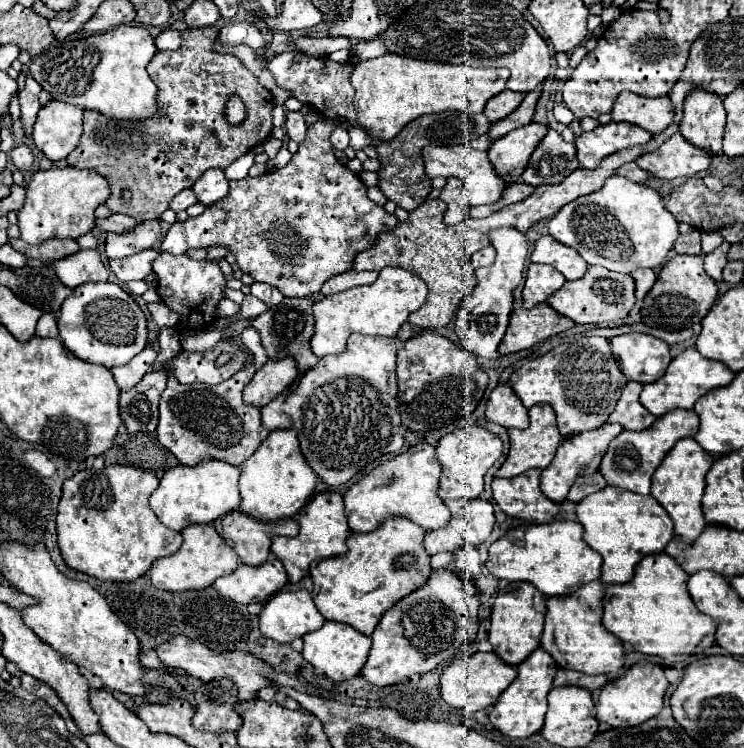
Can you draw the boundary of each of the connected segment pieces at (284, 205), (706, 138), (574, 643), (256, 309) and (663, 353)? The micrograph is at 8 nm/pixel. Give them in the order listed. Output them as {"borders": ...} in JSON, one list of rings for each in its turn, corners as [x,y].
{"borders":[[[[319,119],[309,127],[307,137],[299,143],[291,161],[277,171],[267,171],[259,177],[245,177],[229,181],[229,193],[219,203],[207,207],[201,215],[189,217],[183,223],[173,223],[161,239],[161,251],[171,255],[183,255],[189,249],[199,247],[227,247],[235,257],[243,273],[249,273],[255,281],[277,287],[285,297],[311,297],[319,293],[321,285],[333,275],[345,273],[353,267],[357,253],[375,245],[381,233],[393,231],[397,225],[395,215],[367,199],[367,187],[359,175],[341,165],[329,143],[329,135],[335,125],[329,119]]],[[[691,91],[685,103],[685,115],[679,125],[679,133],[695,147],[719,155],[721,137],[725,127],[723,99],[707,91]]],[[[591,581],[571,595],[549,597],[545,631],[541,637],[541,647],[547,651],[561,669],[575,669],[587,675],[617,675],[625,665],[623,641],[611,635],[603,623],[603,595],[605,585],[601,581]]],[[[247,295],[245,301],[241,303],[241,317],[243,319],[257,317],[257,315],[261,315],[261,313],[265,313],[265,311],[267,311],[267,309],[265,309],[265,303],[259,301],[259,299],[253,297],[253,295]]],[[[645,333],[617,335],[611,339],[611,349],[623,375],[643,385],[657,381],[671,363],[669,345]]]]}

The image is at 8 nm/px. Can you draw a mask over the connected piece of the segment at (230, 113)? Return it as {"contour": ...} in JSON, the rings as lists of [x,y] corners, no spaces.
{"contour":[[[237,95],[227,99],[227,103],[225,103],[225,119],[227,119],[227,123],[241,125],[245,121],[245,117],[247,117],[247,111],[245,111],[243,101]]]}

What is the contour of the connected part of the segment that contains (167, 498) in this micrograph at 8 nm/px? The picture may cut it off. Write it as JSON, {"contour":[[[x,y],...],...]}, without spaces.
{"contour":[[[205,461],[195,467],[177,465],[169,469],[159,481],[159,487],[151,495],[151,509],[157,515],[157,519],[165,527],[171,527],[173,531],[183,531],[193,523],[207,525],[223,517],[225,513],[239,509],[241,497],[237,481],[239,481],[239,469],[223,461]]]}

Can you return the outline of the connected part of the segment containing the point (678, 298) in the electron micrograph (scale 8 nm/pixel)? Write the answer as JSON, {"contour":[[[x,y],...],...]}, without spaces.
{"contour":[[[675,255],[669,263],[659,271],[657,283],[651,287],[643,301],[643,323],[649,327],[665,329],[665,331],[681,331],[689,329],[707,315],[707,311],[717,301],[717,283],[703,271],[701,255]]]}

